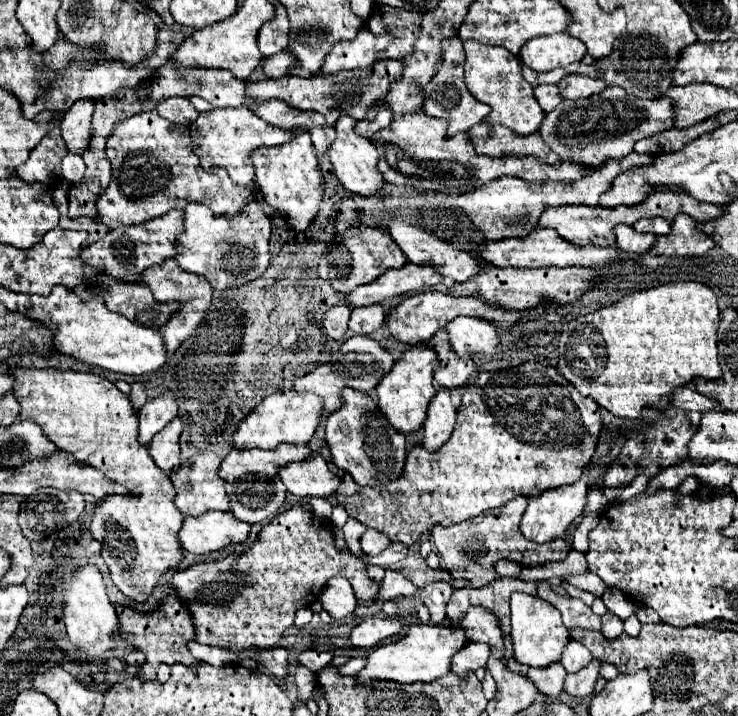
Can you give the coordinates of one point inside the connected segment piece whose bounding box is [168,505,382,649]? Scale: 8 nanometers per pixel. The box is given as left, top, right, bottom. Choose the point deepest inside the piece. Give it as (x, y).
(250, 600)

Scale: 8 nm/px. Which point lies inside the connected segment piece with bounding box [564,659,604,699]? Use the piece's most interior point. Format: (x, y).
(579, 684)

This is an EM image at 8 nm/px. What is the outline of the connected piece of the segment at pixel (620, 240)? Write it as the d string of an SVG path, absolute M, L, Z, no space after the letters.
M616 225L614 235L616 235L616 247L626 253L644 253L656 241L656 237L652 233L638 233L630 225L628 227Z

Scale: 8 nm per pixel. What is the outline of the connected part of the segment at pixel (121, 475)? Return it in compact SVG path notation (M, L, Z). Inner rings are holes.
M18 367L10 371L16 377L14 397L20 403L20 417L38 423L44 435L58 449L72 455L78 463L102 471L110 481L116 481L130 491L126 495L106 495L96 503L90 521L90 533L102 543L102 557L106 561L114 585L132 601L146 601L160 575L166 569L174 569L182 559L182 549L176 535L182 527L184 515L172 503L172 495L176 495L176 489L170 475L152 461L148 445L140 445L138 441L138 413L134 411L128 395L124 395L112 381L94 373Z

